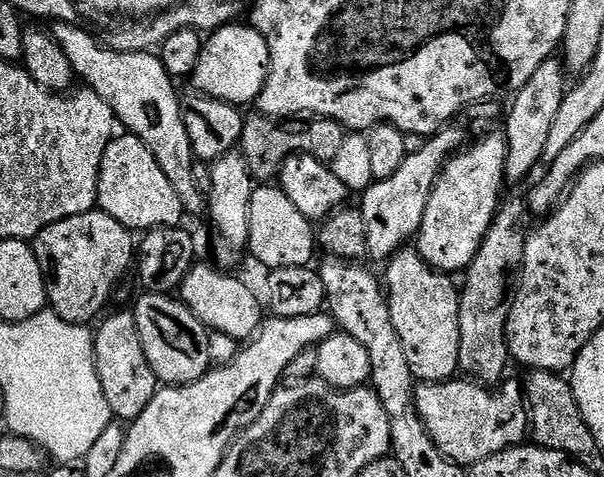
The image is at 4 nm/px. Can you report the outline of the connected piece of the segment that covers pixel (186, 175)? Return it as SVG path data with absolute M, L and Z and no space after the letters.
M55 22L52 23L51 33L53 39L63 48L67 60L71 60L71 68L78 79L81 78L88 89L94 90L113 109L113 117L118 123L125 125L124 129L130 134L134 134L159 160L159 168L163 168L163 176L171 180L171 188L179 196L182 207L193 214L197 214L206 209L207 198L204 193L197 191L197 174L193 171L195 159L191 148L191 136L187 136L187 128L183 128L183 112L181 111L181 98L175 87L175 79L169 75L167 68L163 68L160 57L156 53L147 50L136 50L135 52L123 52L120 48L113 50L109 46L104 46L101 42L96 42L87 31L77 22Z

